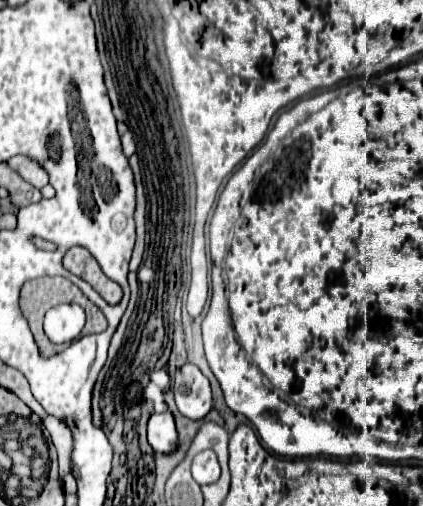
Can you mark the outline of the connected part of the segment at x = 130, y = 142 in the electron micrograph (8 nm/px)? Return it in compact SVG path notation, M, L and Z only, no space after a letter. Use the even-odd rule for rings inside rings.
M119 122L119 134L121 134L121 142L123 142L125 156L131 156L131 154L135 154L135 150L137 150L135 136L133 136L131 128L129 128L125 122Z

